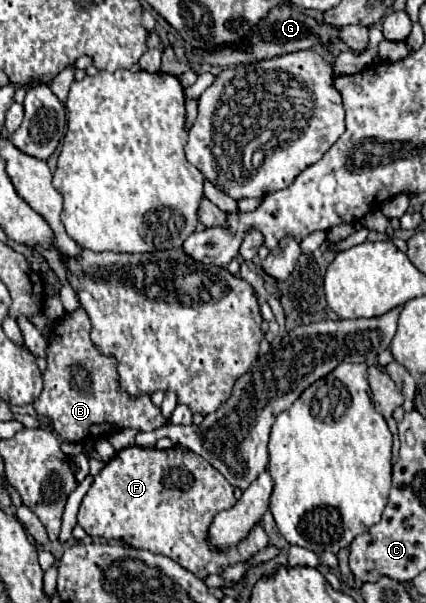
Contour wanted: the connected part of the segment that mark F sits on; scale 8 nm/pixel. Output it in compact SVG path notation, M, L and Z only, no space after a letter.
M129 446L119 450L95 476L95 482L81 502L77 524L93 538L123 540L133 548L163 554L197 578L205 578L209 574L221 574L225 566L249 560L269 542L265 530L255 526L251 534L231 550L213 552L209 548L207 528L211 520L233 504L233 486L195 452L181 446L169 450Z

